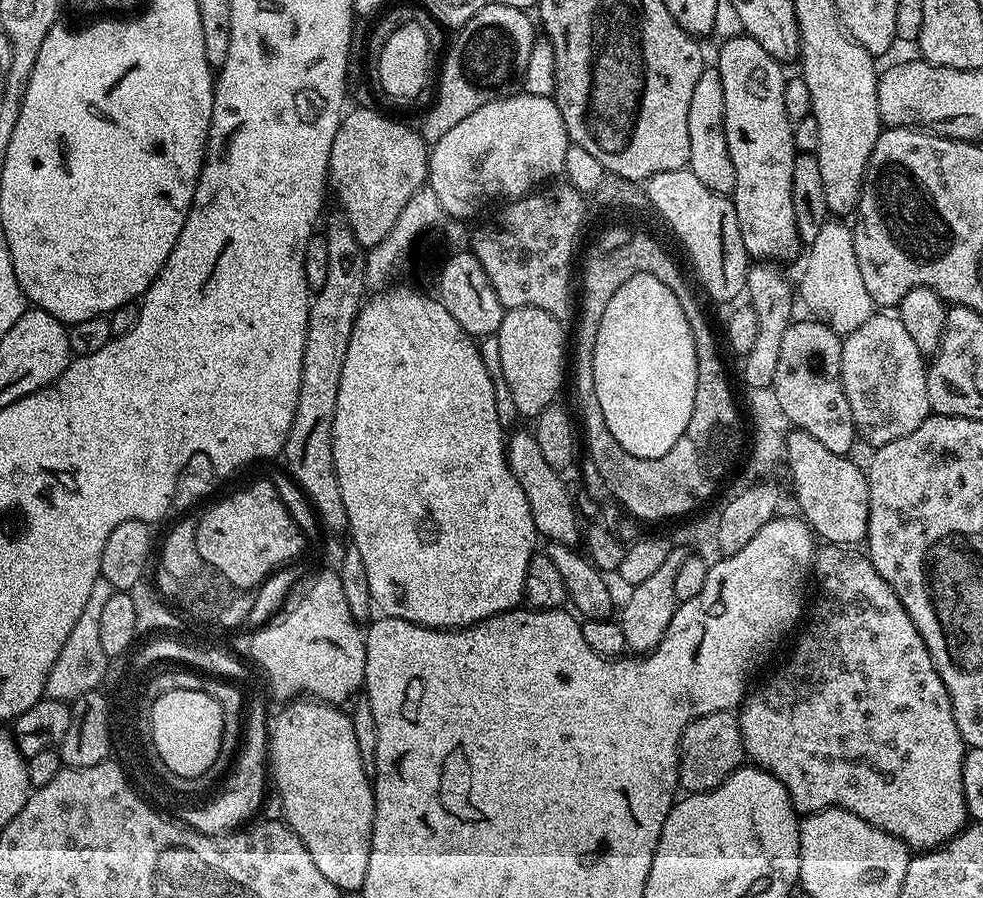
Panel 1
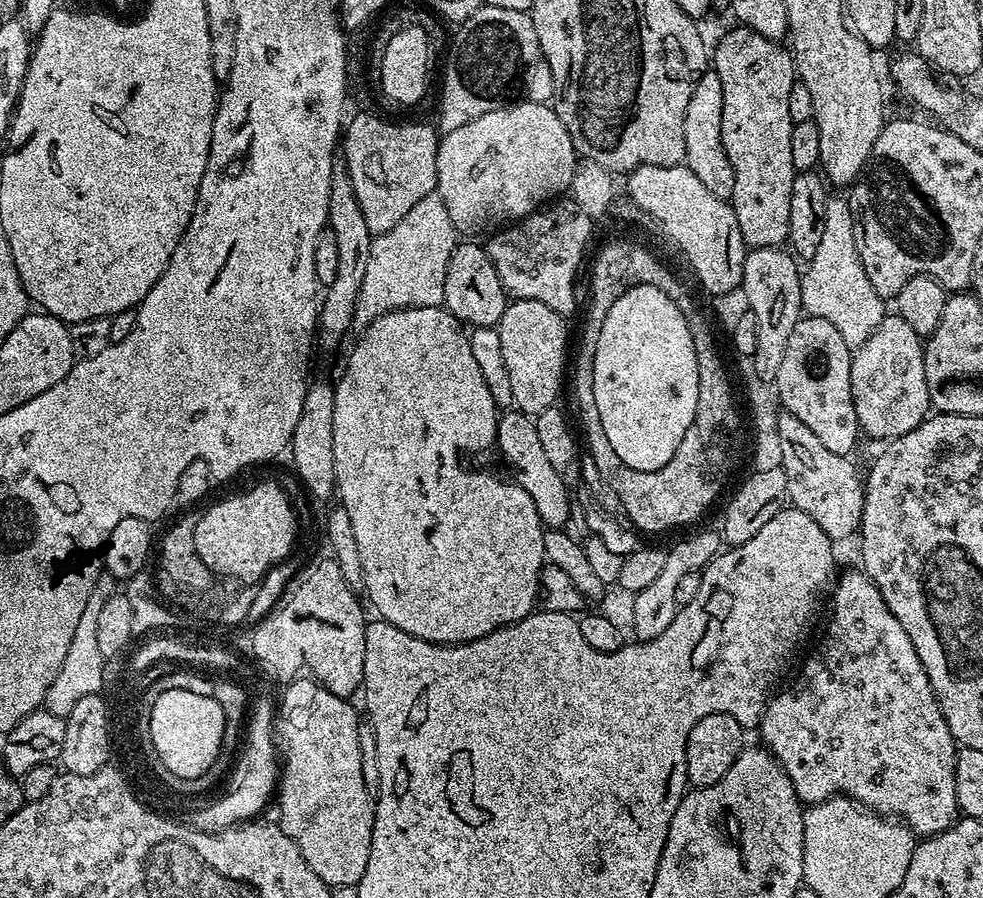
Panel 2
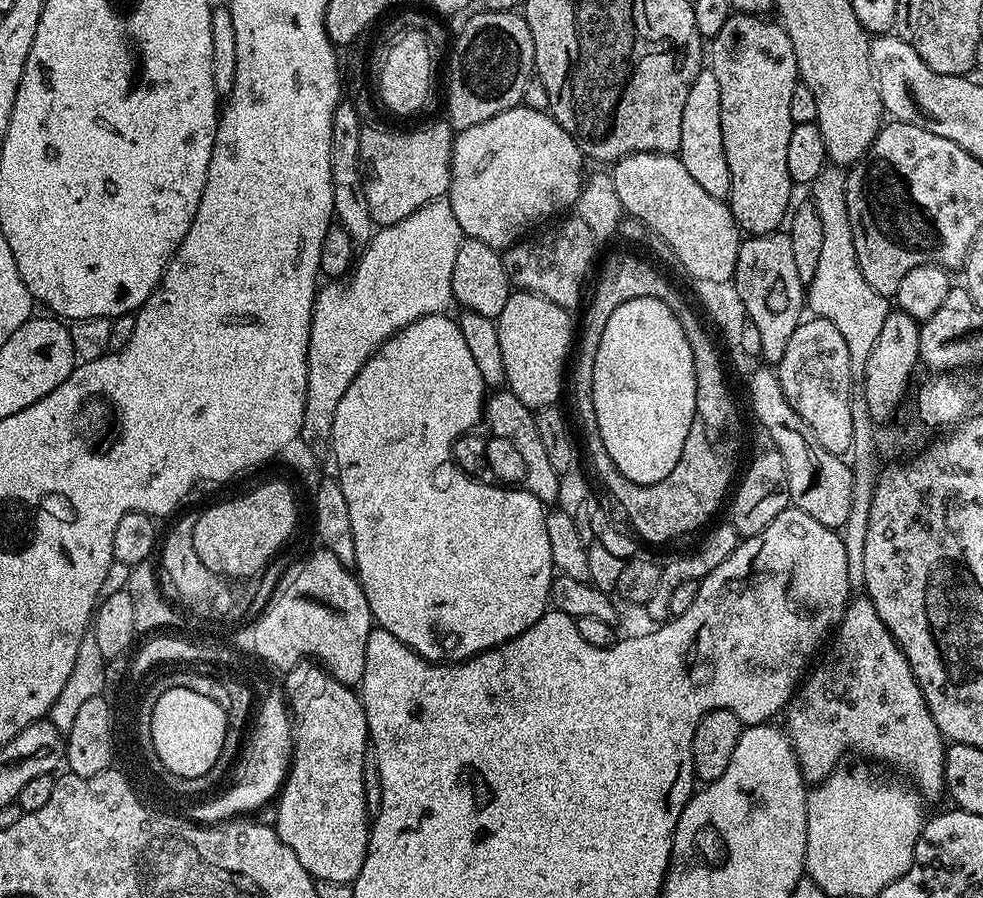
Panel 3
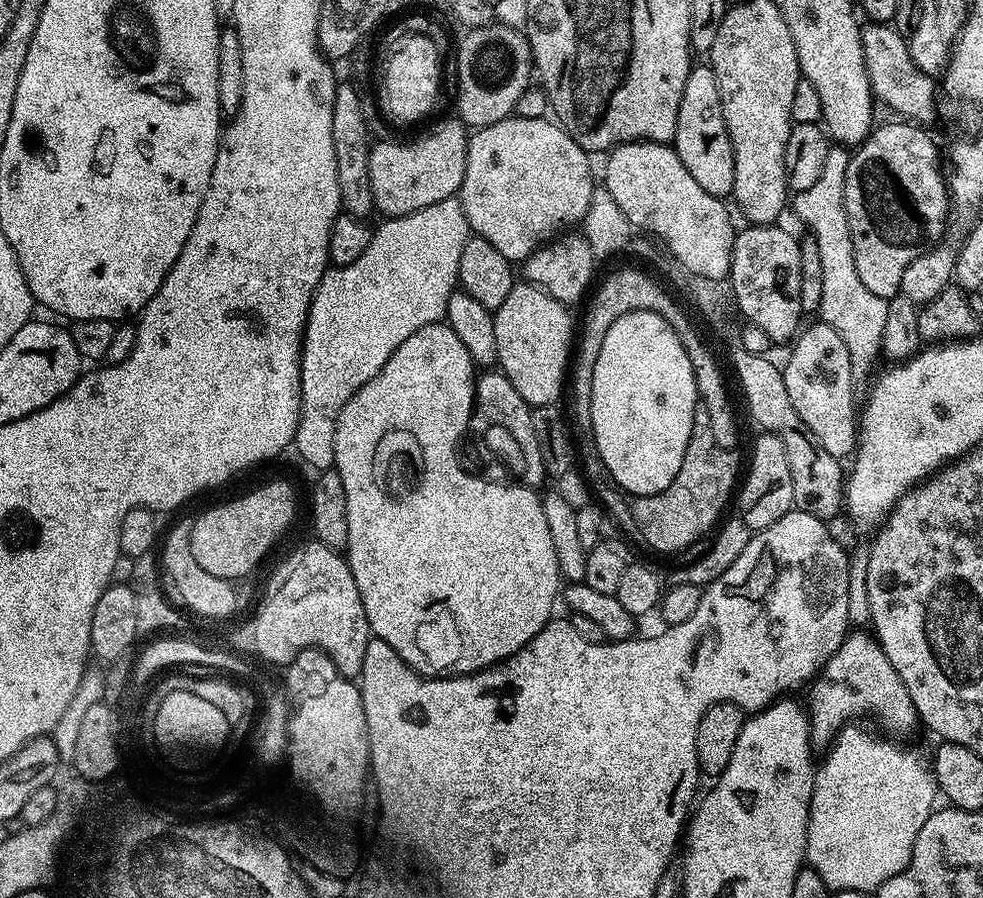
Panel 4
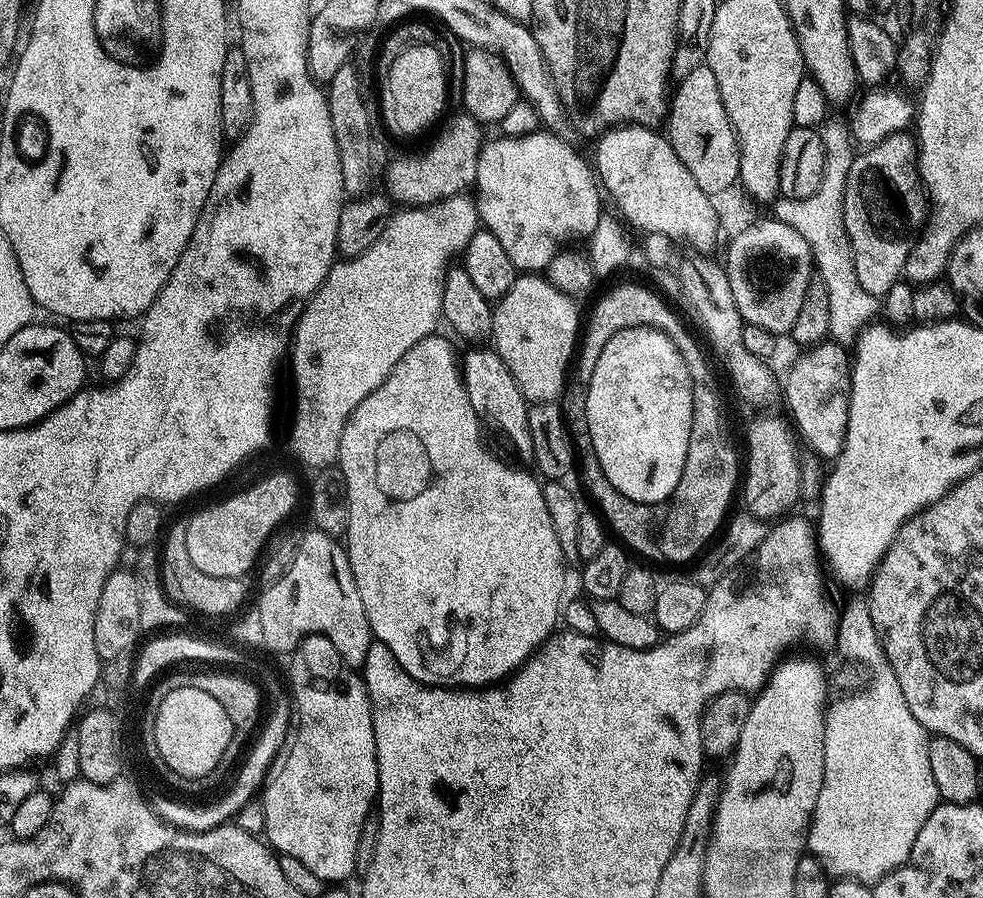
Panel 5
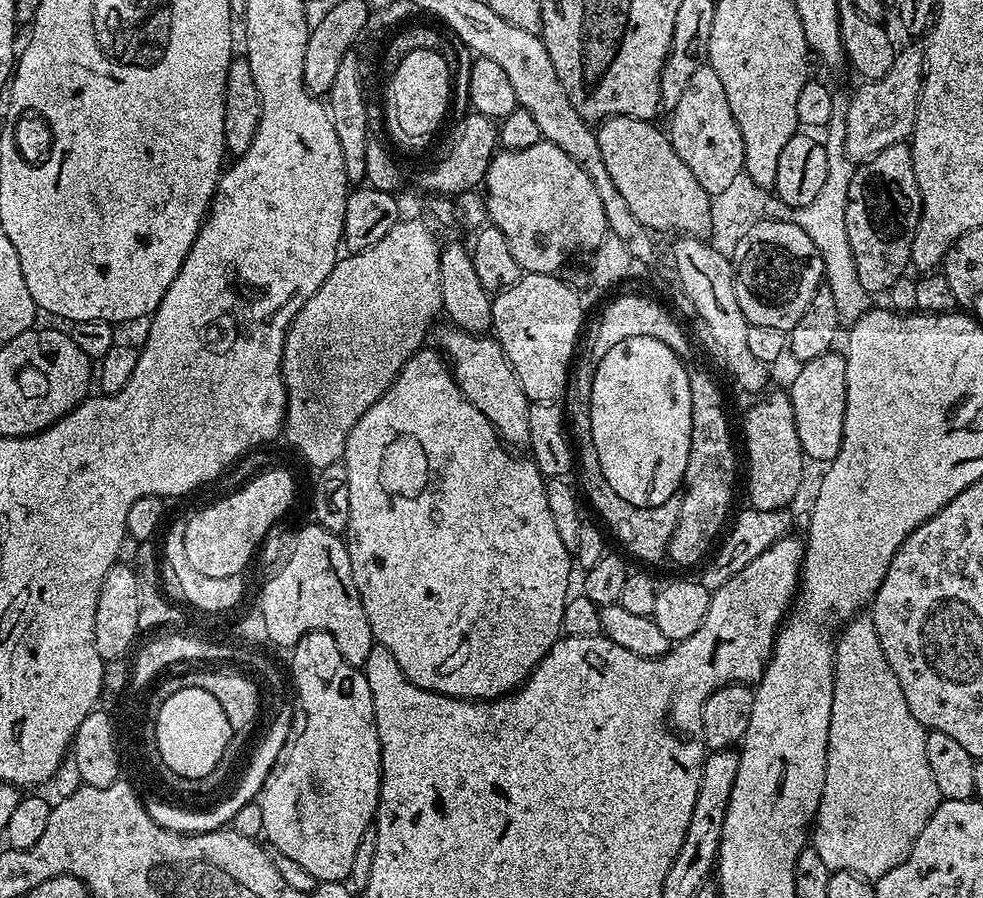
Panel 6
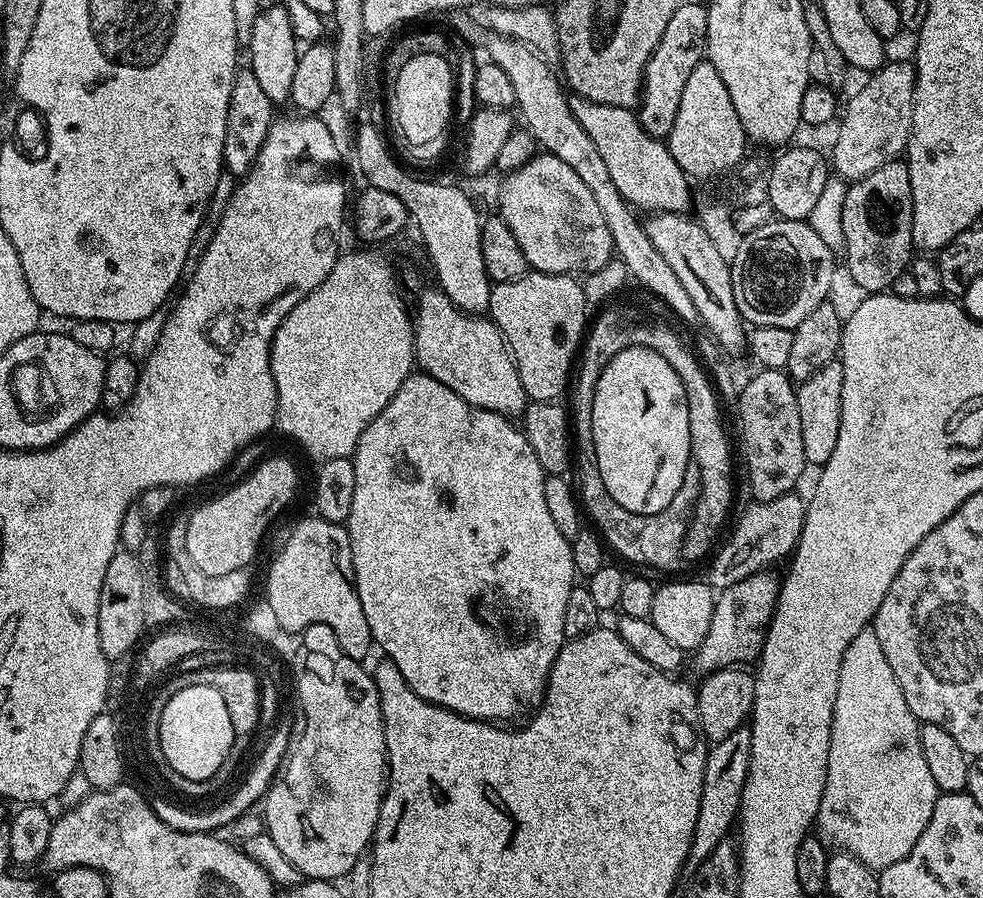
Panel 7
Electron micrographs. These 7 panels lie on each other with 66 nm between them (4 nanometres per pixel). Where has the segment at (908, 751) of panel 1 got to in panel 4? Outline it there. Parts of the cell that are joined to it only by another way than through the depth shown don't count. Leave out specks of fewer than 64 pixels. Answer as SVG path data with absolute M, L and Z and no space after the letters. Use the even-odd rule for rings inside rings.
M849 631L842 646L838 646L836 653L824 663L824 667L811 681L812 693L808 696L808 704L806 700L806 711L812 742L817 749L827 749L835 740L837 732L859 721L859 716L873 716L888 734L908 732L912 727L917 727L914 702L910 702L910 694L898 676L898 670L894 670L890 658L886 658L875 635L865 632Z

